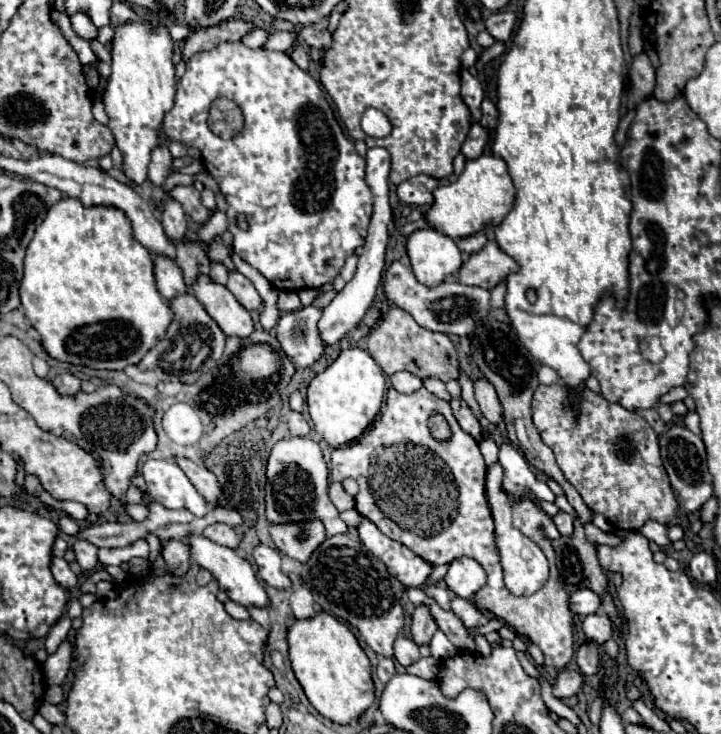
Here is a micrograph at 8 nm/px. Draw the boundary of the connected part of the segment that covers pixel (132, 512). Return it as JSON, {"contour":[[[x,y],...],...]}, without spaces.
{"contour":[[[143,504],[138,505],[124,505],[125,513],[132,518],[134,521],[141,522],[143,521],[149,514],[148,508],[146,508]]]}

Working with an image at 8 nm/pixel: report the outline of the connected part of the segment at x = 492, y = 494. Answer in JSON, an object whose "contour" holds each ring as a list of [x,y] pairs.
{"contour":[[[494,464],[486,476],[486,494],[488,494],[492,514],[494,514],[496,550],[500,556],[500,566],[504,570],[504,584],[514,596],[530,596],[546,584],[548,560],[544,556],[544,552],[538,548],[538,544],[534,544],[528,536],[524,536],[518,528],[514,528],[512,512],[510,512],[510,500],[508,500],[506,492],[500,488],[500,476],[502,476],[502,468],[500,468],[500,464]]]}

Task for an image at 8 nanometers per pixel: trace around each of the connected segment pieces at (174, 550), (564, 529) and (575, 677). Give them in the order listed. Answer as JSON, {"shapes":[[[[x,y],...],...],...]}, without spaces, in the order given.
{"shapes":[[[[168,540],[162,546],[162,558],[168,566],[168,572],[174,576],[184,576],[190,568],[188,546],[182,540]]],[[[558,512],[554,518],[554,524],[556,524],[556,528],[558,528],[558,532],[562,534],[562,536],[572,536],[572,516],[570,514],[566,514],[566,512]]],[[[562,670],[558,676],[556,676],[556,684],[552,686],[552,692],[556,698],[568,698],[568,696],[574,696],[578,690],[582,688],[582,678],[578,672],[568,672],[568,670]]]]}

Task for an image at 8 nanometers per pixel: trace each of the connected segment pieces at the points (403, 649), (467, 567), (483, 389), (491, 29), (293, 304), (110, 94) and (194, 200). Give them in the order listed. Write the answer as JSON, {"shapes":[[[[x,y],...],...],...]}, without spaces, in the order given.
{"shapes":[[[[400,636],[400,638],[394,642],[394,658],[396,658],[402,666],[410,666],[410,664],[414,664],[414,662],[420,658],[418,646],[412,644],[410,638],[402,638],[402,636]]],[[[464,556],[450,564],[444,582],[456,596],[470,600],[486,584],[486,574],[480,564],[476,564],[476,560]]],[[[476,380],[474,394],[476,394],[476,400],[480,404],[482,414],[494,424],[502,422],[502,406],[498,402],[498,396],[496,396],[496,390],[492,388],[492,384],[488,384],[488,380]]],[[[494,12],[486,20],[486,30],[488,30],[488,34],[494,36],[496,42],[504,42],[506,44],[510,40],[514,24],[516,24],[516,16],[512,12]]],[[[280,292],[276,306],[278,306],[278,310],[284,314],[284,312],[292,312],[292,310],[300,308],[302,304],[300,304],[300,298],[298,298],[296,292]]],[[[122,24],[114,30],[112,38],[112,74],[106,82],[104,110],[110,118],[108,128],[116,138],[116,146],[122,152],[122,172],[134,184],[148,180],[148,164],[152,150],[158,148],[162,120],[174,106],[174,64],[172,64],[172,38],[164,26],[150,30],[146,24]]],[[[174,186],[170,190],[170,198],[180,202],[184,212],[198,224],[206,222],[210,212],[200,204],[200,192],[194,186]]]]}

